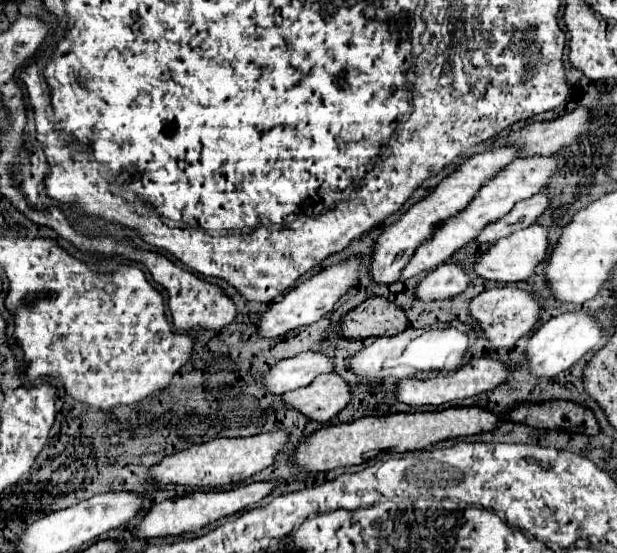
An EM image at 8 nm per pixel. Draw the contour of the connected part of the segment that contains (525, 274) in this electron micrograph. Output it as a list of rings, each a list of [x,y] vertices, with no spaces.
[[[533,224],[517,234],[497,240],[487,252],[483,252],[477,262],[475,270],[485,280],[499,280],[499,282],[521,282],[535,274],[535,268],[547,258],[549,250],[549,228],[541,224]]]

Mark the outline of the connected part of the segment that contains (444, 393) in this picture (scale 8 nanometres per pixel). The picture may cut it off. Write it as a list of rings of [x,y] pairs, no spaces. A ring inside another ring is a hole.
[[[481,356],[481,358],[471,360],[469,364],[465,364],[461,370],[457,370],[453,374],[435,376],[435,378],[427,378],[427,380],[413,380],[413,378],[399,380],[397,398],[405,404],[411,404],[411,406],[423,406],[423,404],[441,406],[441,404],[447,404],[453,400],[463,400],[463,398],[471,398],[481,392],[493,390],[493,388],[501,386],[503,382],[507,382],[509,372],[511,372],[511,368],[503,360],[497,360],[491,356]]]

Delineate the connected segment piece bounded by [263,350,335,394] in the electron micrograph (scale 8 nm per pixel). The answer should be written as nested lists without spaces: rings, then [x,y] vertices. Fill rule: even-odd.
[[[301,352],[293,358],[277,362],[263,378],[263,384],[273,394],[285,394],[289,390],[297,390],[309,386],[317,374],[333,372],[335,358],[325,352]]]

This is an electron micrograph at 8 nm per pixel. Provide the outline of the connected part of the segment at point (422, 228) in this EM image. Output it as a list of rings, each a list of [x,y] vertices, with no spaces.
[[[501,146],[497,150],[489,150],[477,156],[471,156],[469,160],[465,160],[449,178],[445,178],[427,198],[423,198],[421,202],[413,204],[395,224],[391,224],[379,238],[375,244],[375,252],[373,252],[373,262],[371,262],[371,274],[377,282],[395,282],[403,268],[407,266],[407,262],[413,258],[413,252],[425,244],[429,240],[429,234],[443,224],[449,218],[455,218],[457,214],[461,214],[469,202],[475,198],[475,194],[481,190],[481,186],[485,182],[489,182],[491,178],[495,178],[507,164],[511,164],[515,158],[519,158],[517,154],[521,152],[519,146]]]

